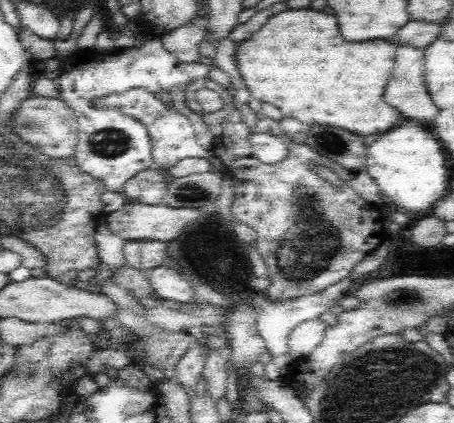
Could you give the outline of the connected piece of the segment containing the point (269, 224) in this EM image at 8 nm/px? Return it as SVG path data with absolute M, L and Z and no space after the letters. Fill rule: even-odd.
M207 76L191 81L186 85L184 91L186 105L191 111L201 114L203 122L211 130L212 145L210 149L212 153L223 162L227 174L234 181L235 196L230 209L233 217L239 223L243 223L243 225L247 225L247 227L256 231L257 250L265 261L270 279L270 285L262 292L265 298L270 299L270 301L287 301L287 299L297 299L297 297L303 297L303 295L319 293L336 281L345 279L357 263L363 261L367 255L373 253L387 239L387 233L385 233L383 226L385 217L381 213L381 208L377 204L369 203L366 199L363 199L352 188L352 179L356 170L345 169L337 162L328 161L327 158L311 149L306 143L296 143L293 140L289 141L288 138L285 138L285 141L289 153L279 163L261 163L253 155L251 146L247 141L247 137L253 131L282 137L283 129L279 122L264 115L261 109L262 103L259 100L252 100L247 90L237 91L231 95L228 89L222 88ZM204 87L213 89L223 99L221 109L212 113L203 112L201 104L195 98L195 92ZM243 102L253 107L255 115L257 115L257 124L254 129L249 129L243 123L241 111L237 109L239 104ZM317 164L329 166L331 170L335 171L337 176L341 178L341 185L335 187L326 179L319 177L314 170Z

